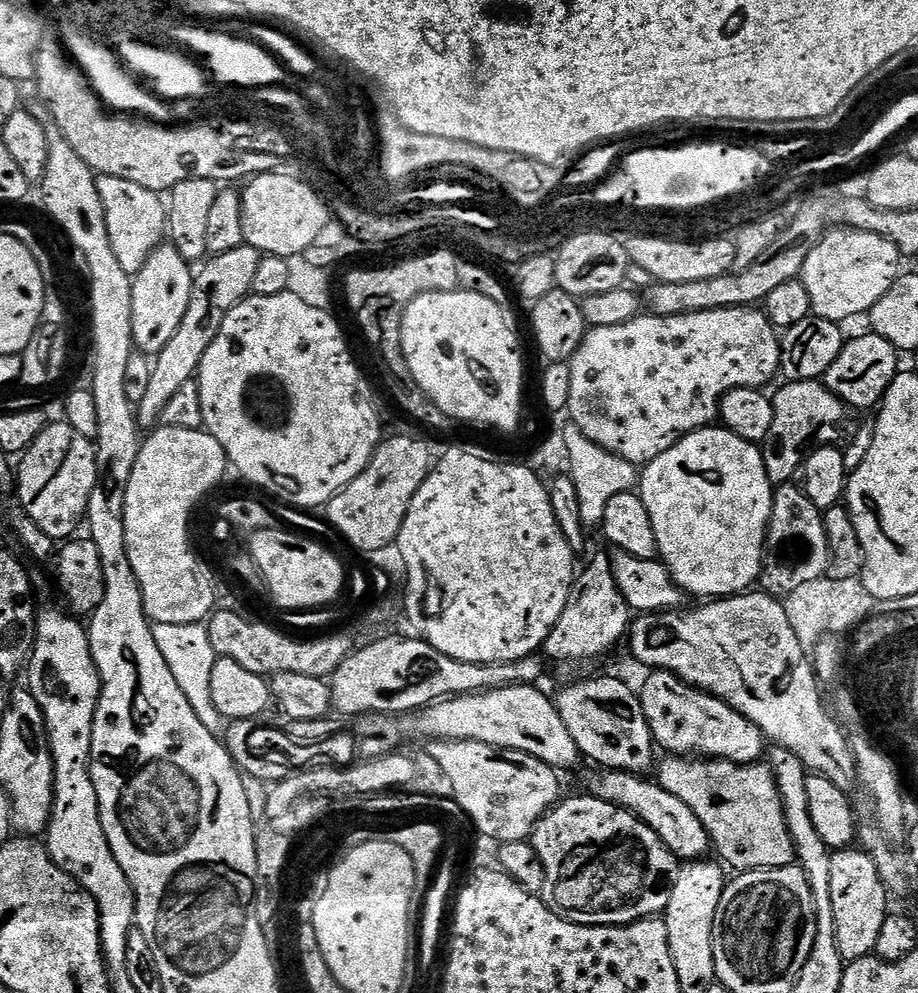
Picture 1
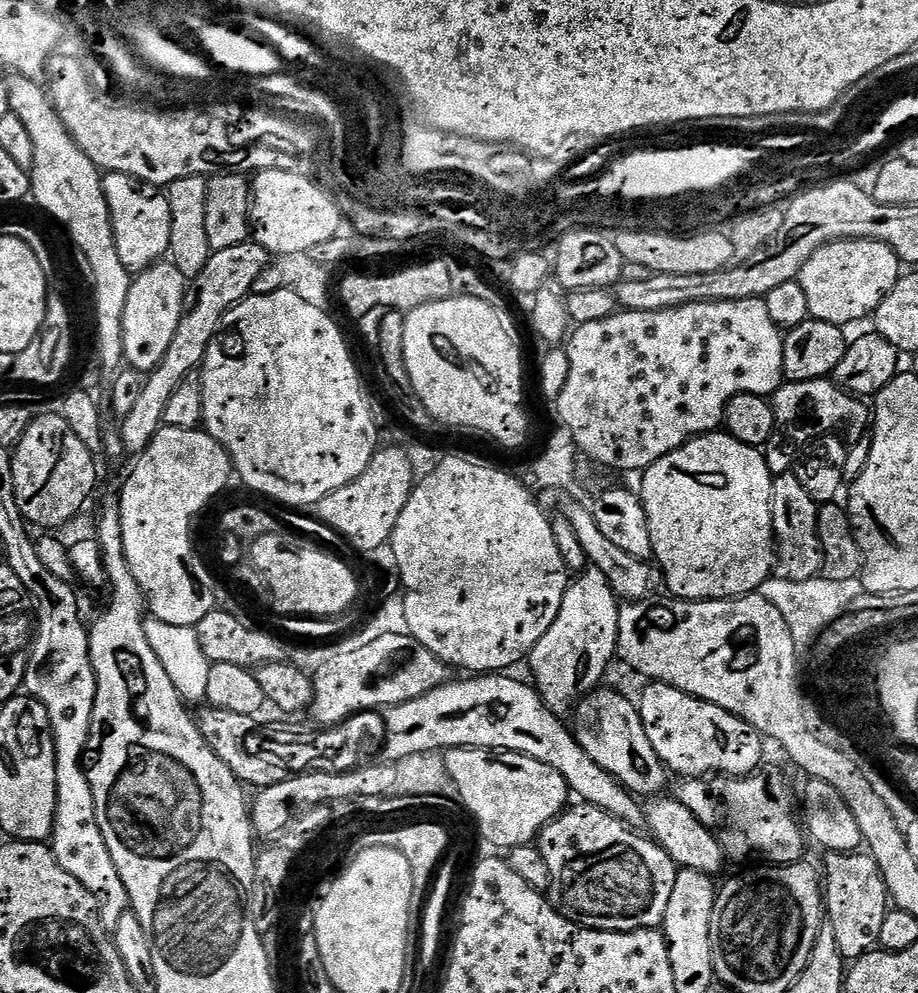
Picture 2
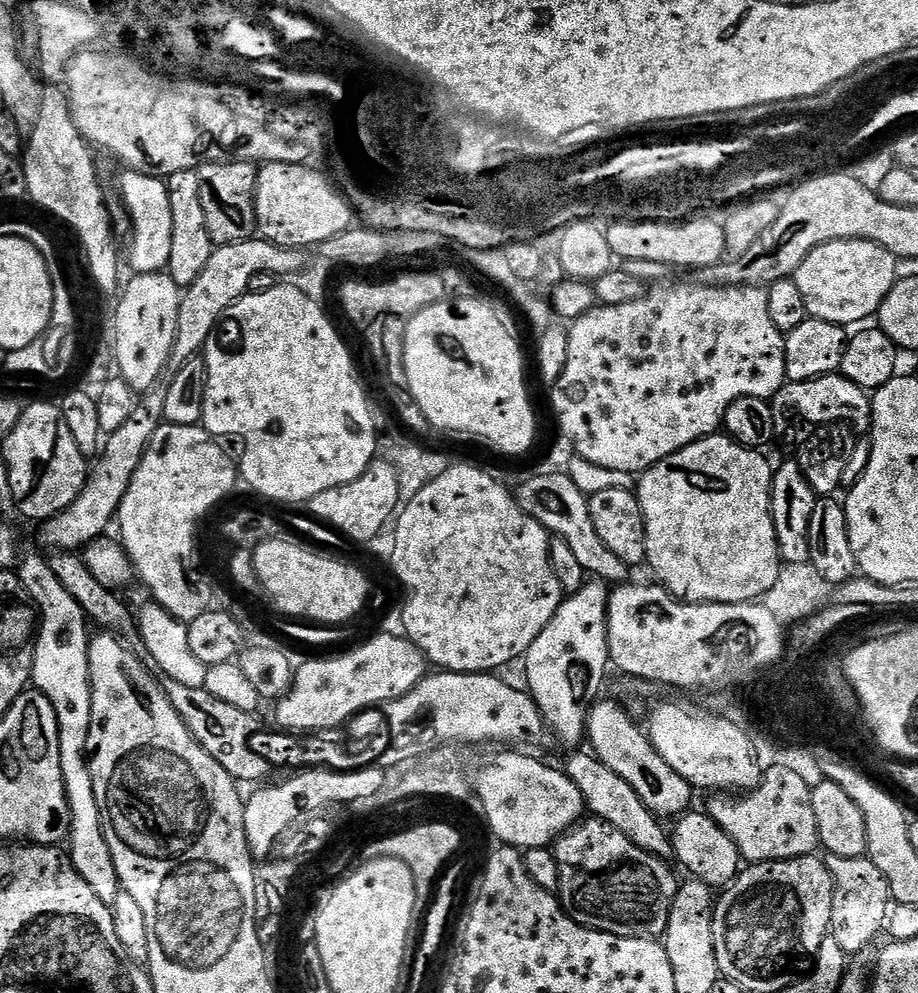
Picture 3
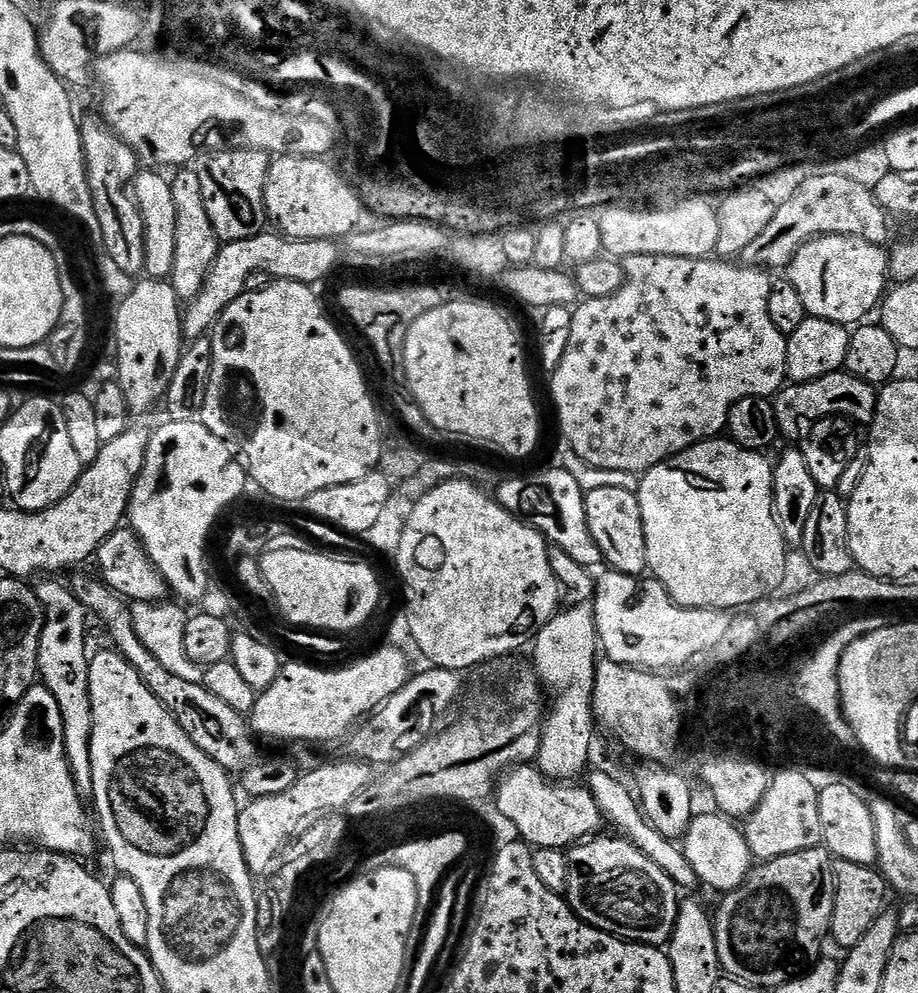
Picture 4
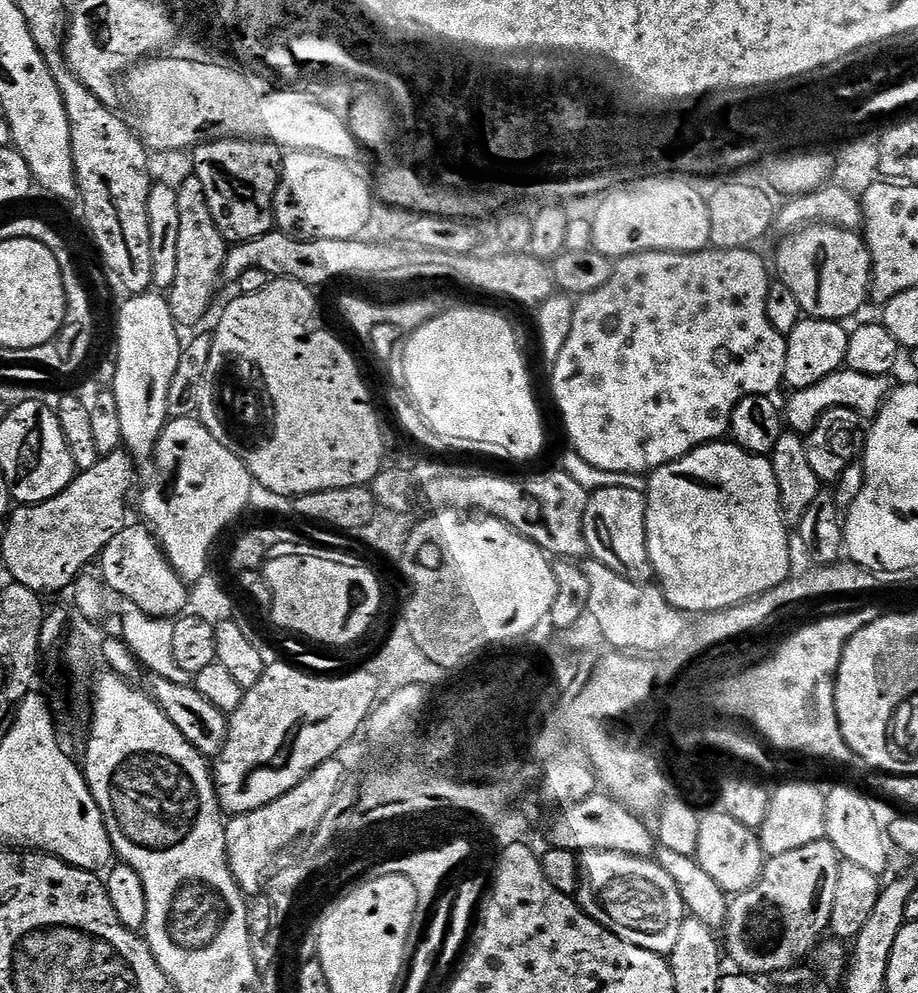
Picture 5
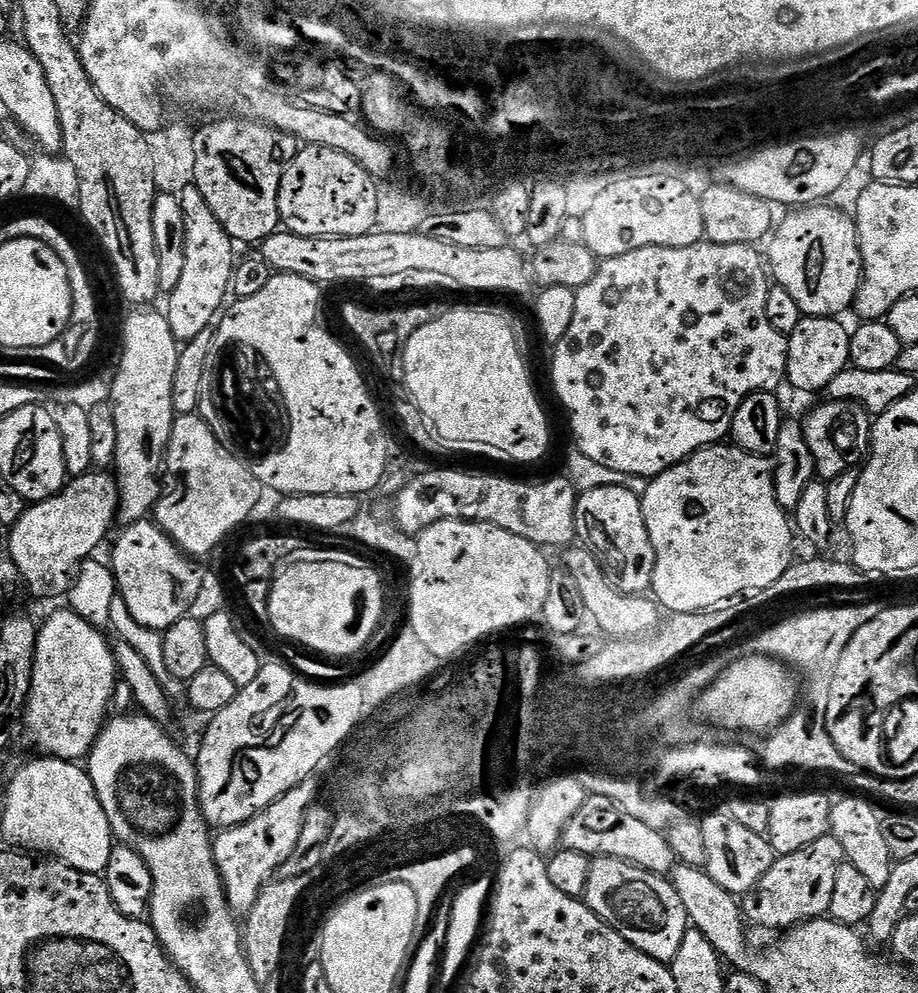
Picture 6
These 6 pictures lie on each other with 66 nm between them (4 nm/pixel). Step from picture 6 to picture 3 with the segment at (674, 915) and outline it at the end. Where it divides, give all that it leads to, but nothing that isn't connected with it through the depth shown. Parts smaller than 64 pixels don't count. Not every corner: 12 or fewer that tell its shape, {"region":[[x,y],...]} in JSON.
{"region":[[605,820],[554,845],[574,922],[663,937],[678,879]]}

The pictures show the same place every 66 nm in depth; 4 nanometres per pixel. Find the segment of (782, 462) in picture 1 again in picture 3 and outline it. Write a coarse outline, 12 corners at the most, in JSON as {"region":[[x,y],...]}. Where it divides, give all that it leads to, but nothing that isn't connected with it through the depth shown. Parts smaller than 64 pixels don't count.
{"region":[[836,372],[786,382],[778,420],[809,428],[872,426],[869,393]]}

